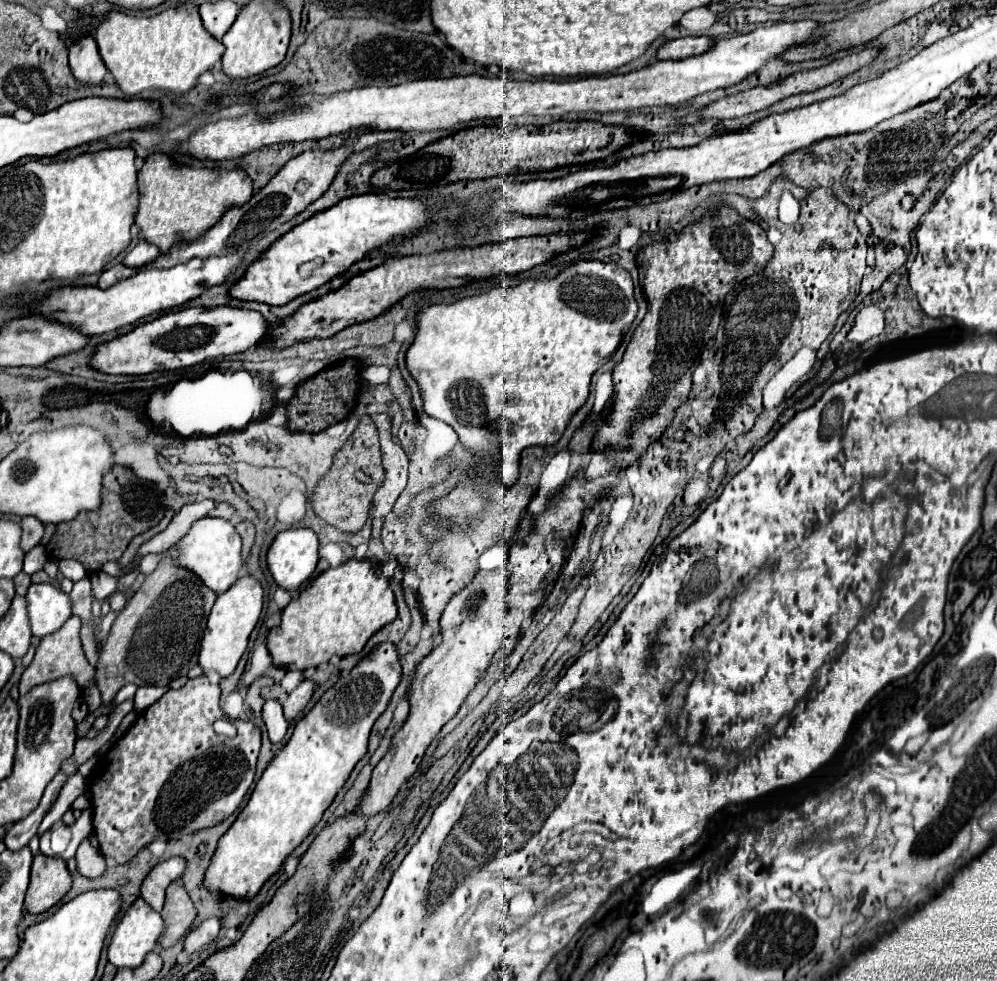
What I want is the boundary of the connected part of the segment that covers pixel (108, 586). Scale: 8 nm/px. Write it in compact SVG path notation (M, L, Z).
M94 573L92 577L92 595L96 597L96 599L106 599L110 593L114 593L116 589L118 589L118 579L116 577L110 577L110 575L106 575L106 573Z

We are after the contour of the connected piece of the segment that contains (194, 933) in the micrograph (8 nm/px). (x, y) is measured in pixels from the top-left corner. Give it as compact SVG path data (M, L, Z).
M212 917L208 921L204 921L200 927L194 927L184 941L184 951L186 953L194 953L198 949L202 949L204 945L210 945L220 933L220 919Z

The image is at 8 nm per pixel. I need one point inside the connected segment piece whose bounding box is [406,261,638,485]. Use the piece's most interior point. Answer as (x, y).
(506, 369)

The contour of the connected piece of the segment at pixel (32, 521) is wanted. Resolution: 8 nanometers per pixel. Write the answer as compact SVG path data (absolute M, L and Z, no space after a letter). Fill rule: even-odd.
M24 517L22 523L20 523L20 527L24 531L20 545L22 545L24 551L30 551L32 547L36 547L40 543L40 539L44 535L44 523L38 521L36 517Z

